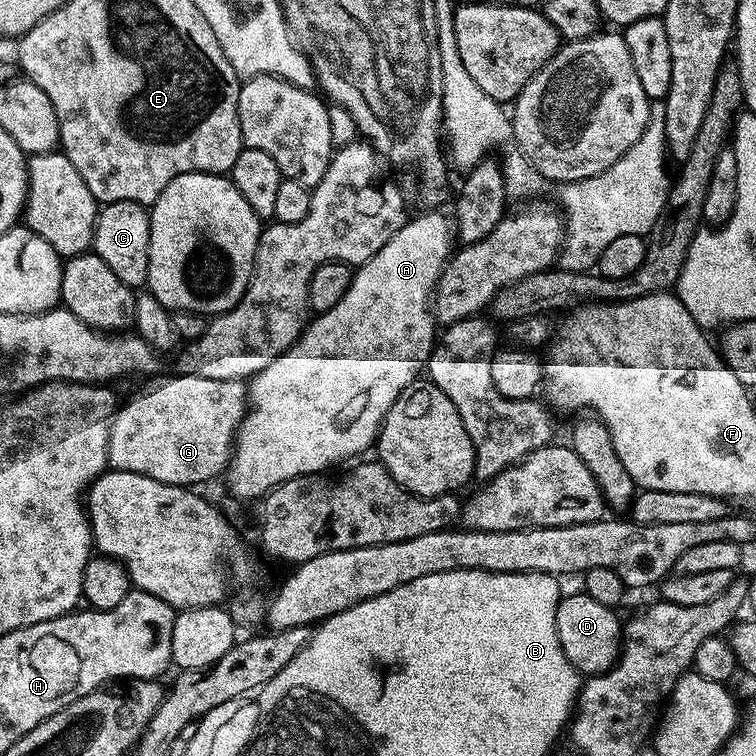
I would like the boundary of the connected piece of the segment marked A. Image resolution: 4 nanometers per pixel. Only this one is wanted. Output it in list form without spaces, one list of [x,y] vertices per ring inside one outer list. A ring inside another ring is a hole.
[[[424,210],[421,216],[413,215],[408,223],[401,226],[398,234],[374,254],[365,264],[359,265],[353,271],[352,284],[342,294],[334,307],[325,312],[319,313],[315,317],[316,321],[309,323],[304,331],[300,333],[300,339],[292,345],[288,351],[282,353],[270,366],[262,369],[257,376],[251,377],[247,385],[248,390],[248,410],[244,414],[244,420],[240,424],[240,429],[236,431],[236,443],[232,449],[232,459],[229,460],[226,469],[228,484],[232,487],[232,492],[236,496],[241,496],[244,500],[252,500],[263,497],[290,480],[303,479],[326,469],[342,460],[346,460],[356,454],[362,453],[373,447],[376,437],[380,433],[380,424],[384,421],[385,414],[394,406],[394,402],[409,386],[416,383],[418,377],[425,371],[428,363],[428,355],[432,352],[434,341],[438,336],[438,325],[432,315],[431,302],[432,294],[436,290],[436,283],[440,280],[440,275],[444,273],[444,266],[448,263],[454,251],[454,224],[451,219],[448,220],[440,213],[440,210]]]

